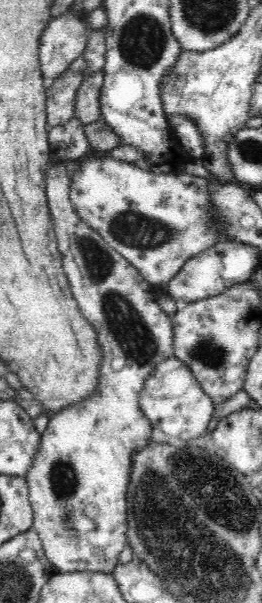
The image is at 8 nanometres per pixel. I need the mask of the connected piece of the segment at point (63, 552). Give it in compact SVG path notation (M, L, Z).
M74 160L50 162L46 166L46 197L55 224L57 249L73 297L82 316L96 329L98 345L103 353L98 370L98 390L92 396L51 415L25 479L33 508L33 527L41 538L46 561L54 566L56 572L113 573L127 543L127 484L133 466L133 452L147 445L153 429L140 408L139 394L156 365L175 356L174 331L168 314L160 308L156 296L151 294L153 286L94 229L85 226L74 211L69 197L69 172L76 166L77 161Z

